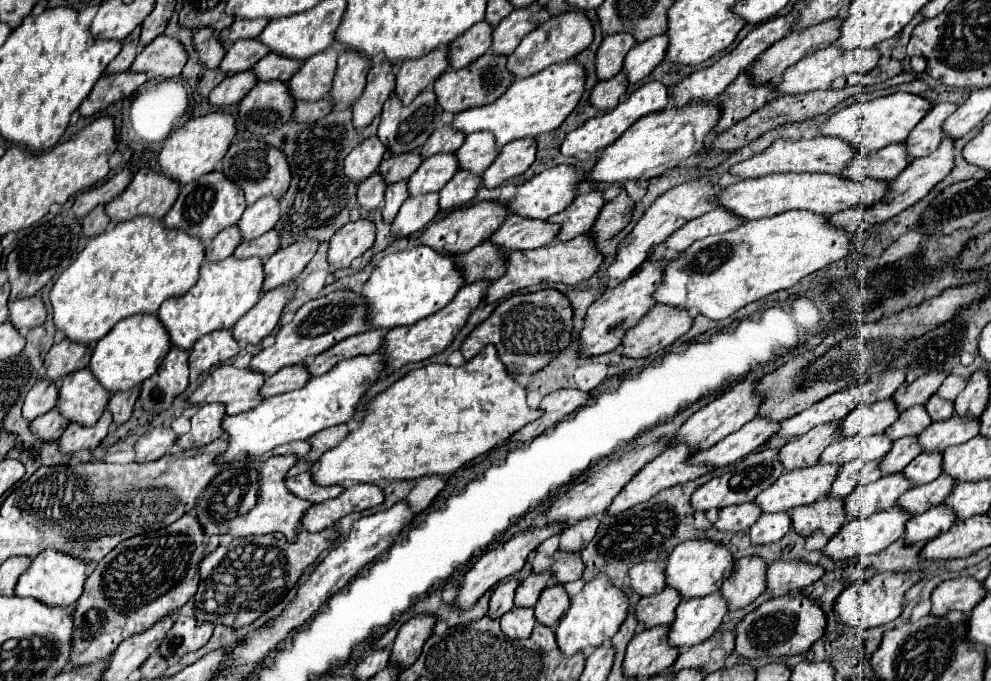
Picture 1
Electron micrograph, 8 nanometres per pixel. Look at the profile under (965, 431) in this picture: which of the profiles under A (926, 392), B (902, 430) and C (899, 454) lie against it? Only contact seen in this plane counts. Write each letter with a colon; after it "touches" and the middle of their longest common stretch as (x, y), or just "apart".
A: apart
B: touches (924, 428)
C: touches (918, 444)

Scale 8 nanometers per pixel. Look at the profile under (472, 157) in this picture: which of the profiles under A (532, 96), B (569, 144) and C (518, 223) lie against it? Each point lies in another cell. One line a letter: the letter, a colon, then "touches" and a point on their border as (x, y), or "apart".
A: touches (486, 131)
B: apart
C: apart

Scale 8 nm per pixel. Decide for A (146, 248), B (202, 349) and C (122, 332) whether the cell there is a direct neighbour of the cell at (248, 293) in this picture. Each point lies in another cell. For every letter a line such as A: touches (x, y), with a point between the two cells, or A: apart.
A: touches (183, 293)
B: touches (205, 335)
C: touches (164, 329)

